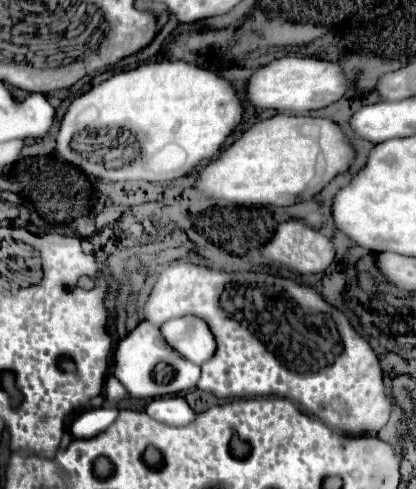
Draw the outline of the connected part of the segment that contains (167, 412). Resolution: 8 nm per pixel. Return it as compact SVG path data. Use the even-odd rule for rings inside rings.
M176 396L154 398L146 406L146 414L158 422L164 422L170 426L186 426L196 418L196 412L186 404L186 400L176 398Z

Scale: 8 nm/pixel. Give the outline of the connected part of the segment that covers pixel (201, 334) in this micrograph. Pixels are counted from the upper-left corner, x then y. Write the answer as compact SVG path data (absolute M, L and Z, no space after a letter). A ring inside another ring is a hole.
M194 316L168 320L162 326L162 334L174 350L194 364L204 364L204 360L214 356L214 334L206 320L198 320Z

